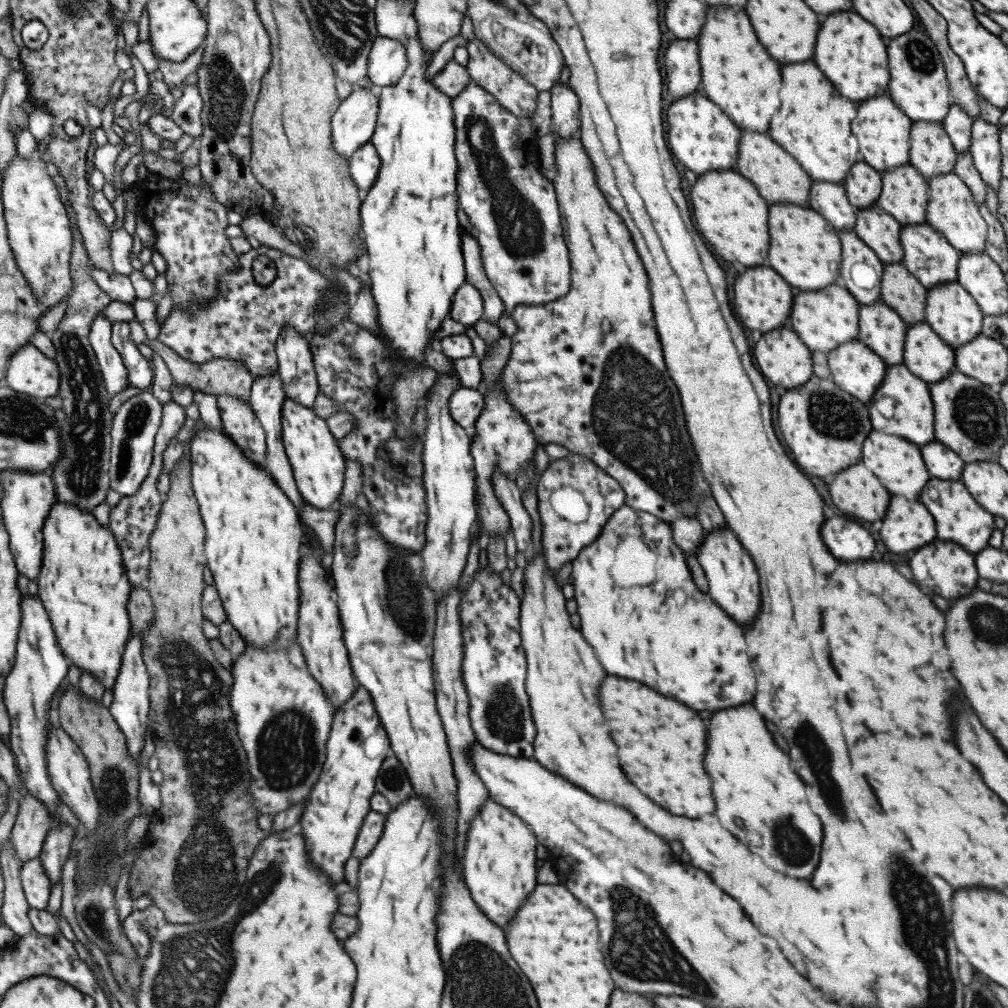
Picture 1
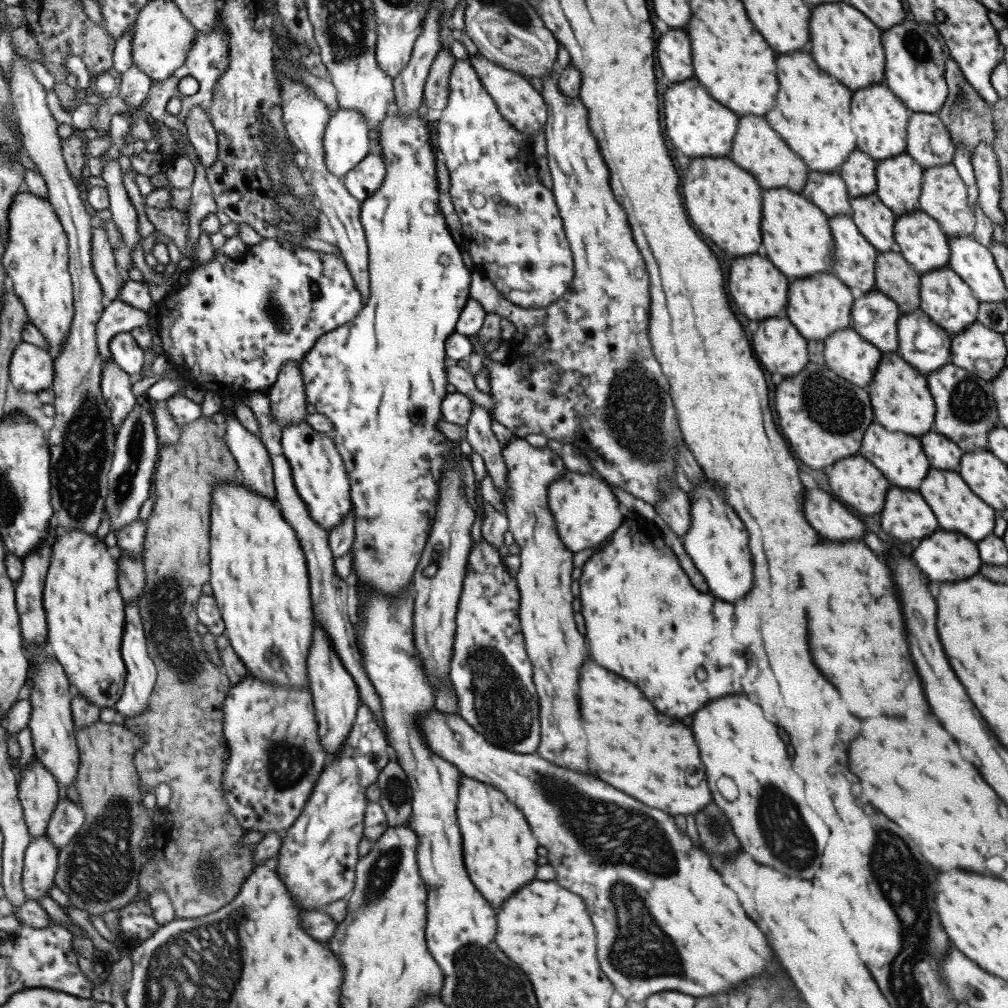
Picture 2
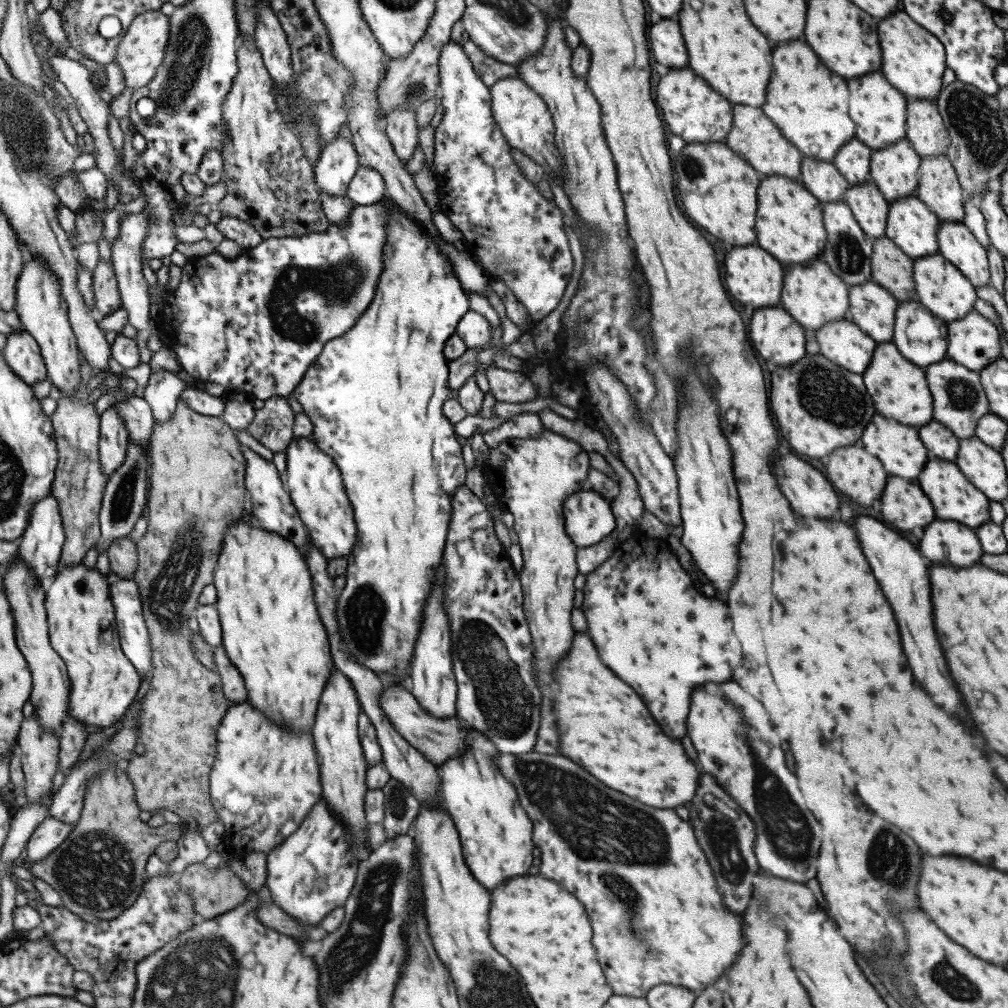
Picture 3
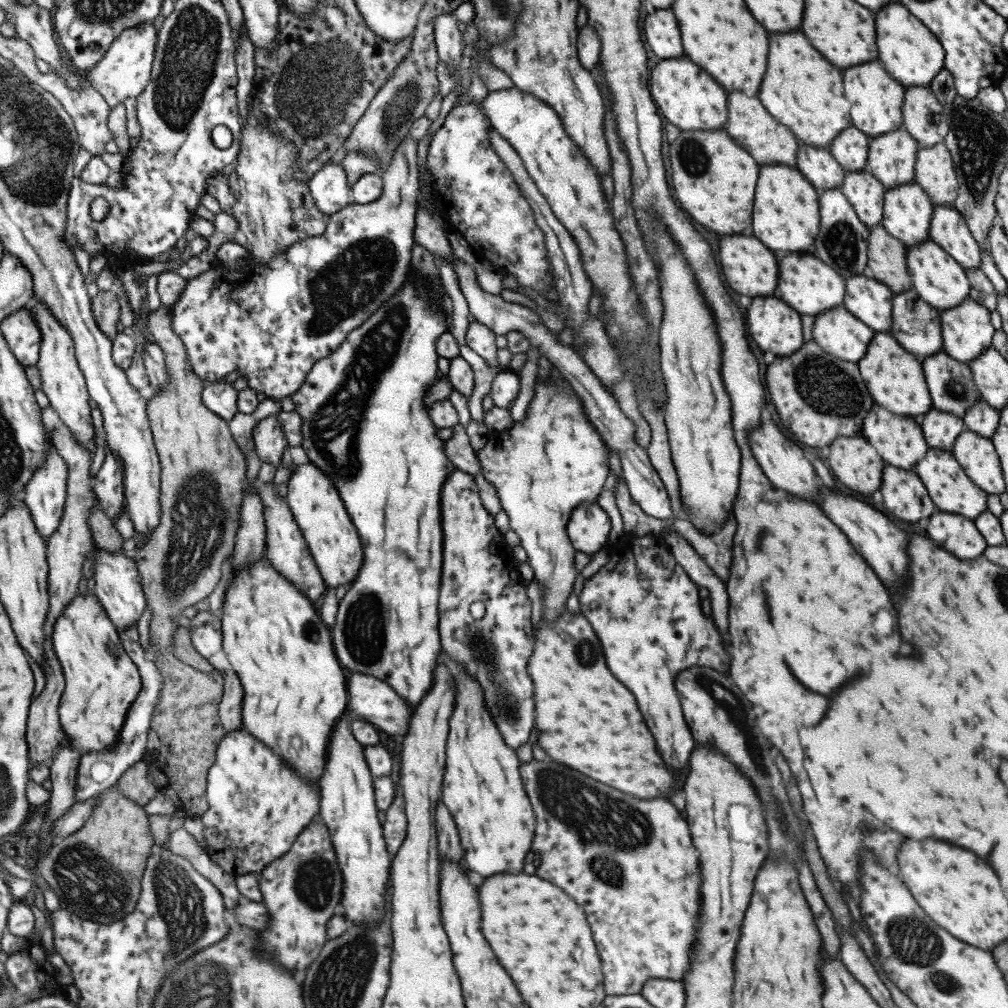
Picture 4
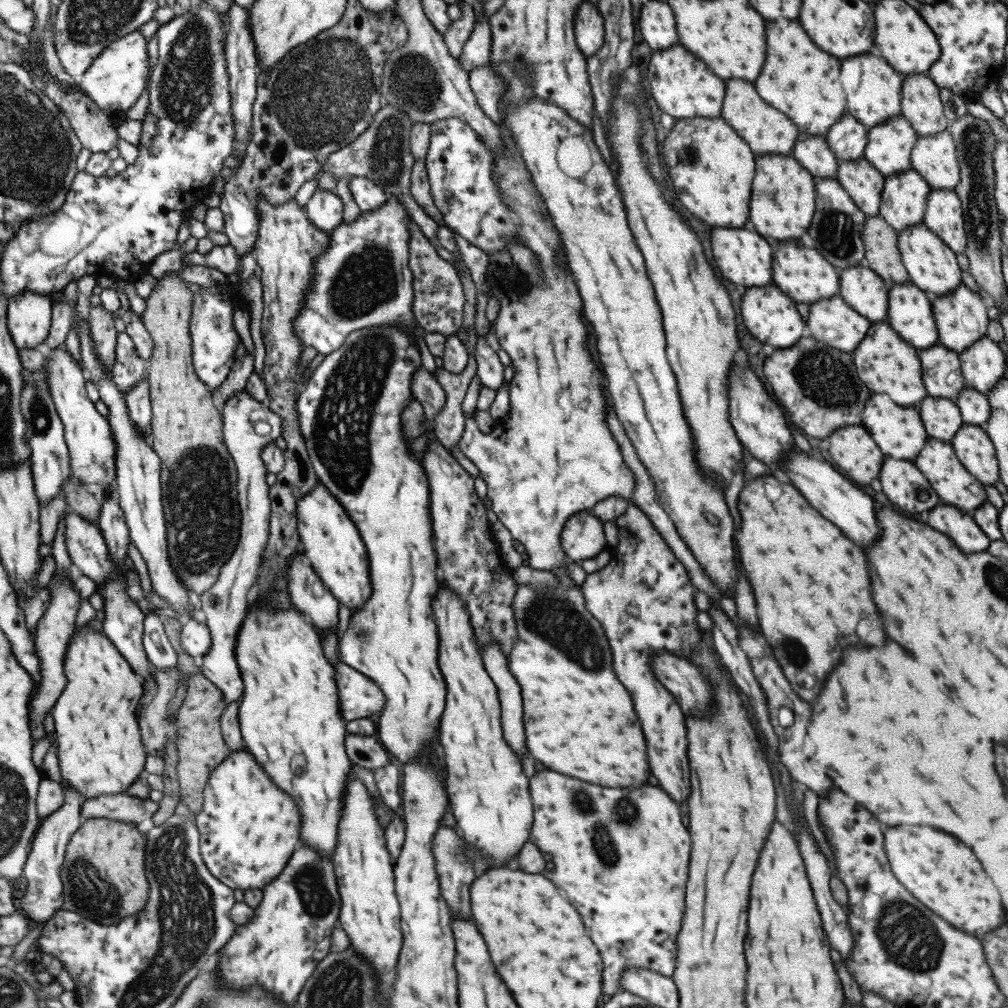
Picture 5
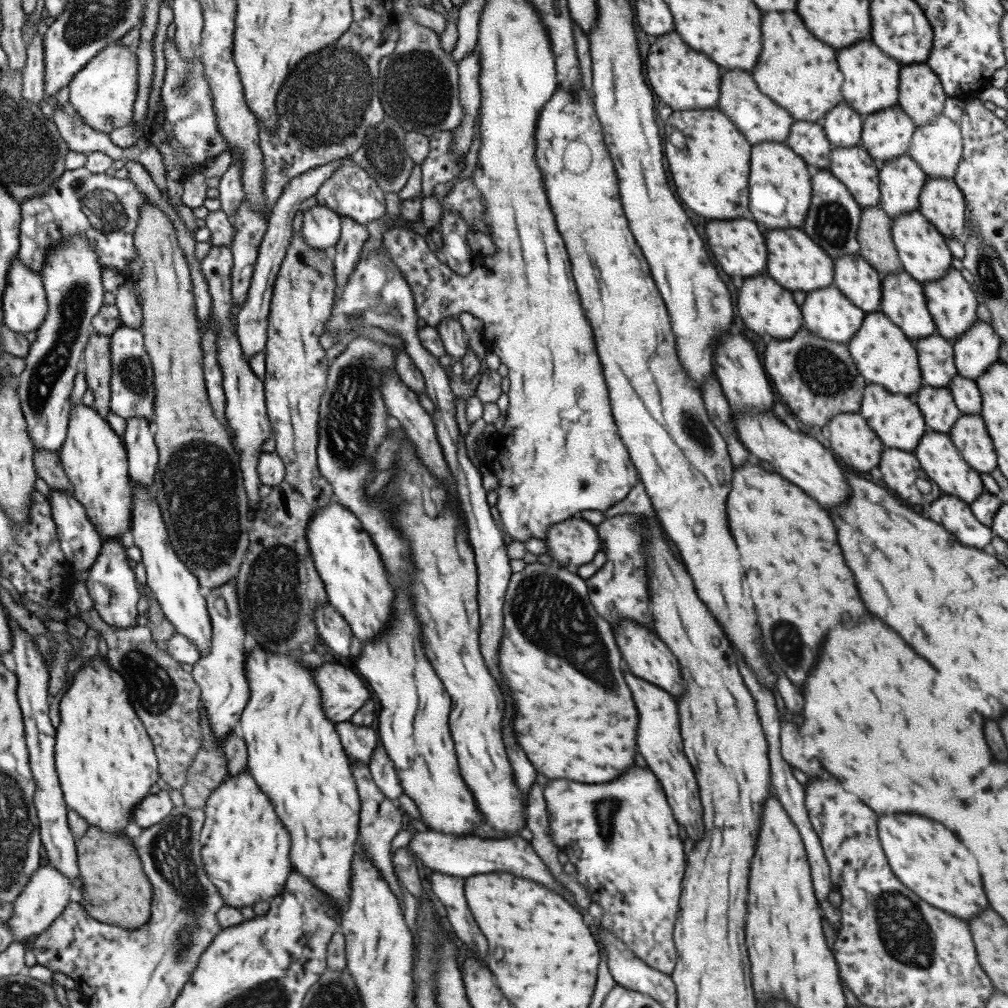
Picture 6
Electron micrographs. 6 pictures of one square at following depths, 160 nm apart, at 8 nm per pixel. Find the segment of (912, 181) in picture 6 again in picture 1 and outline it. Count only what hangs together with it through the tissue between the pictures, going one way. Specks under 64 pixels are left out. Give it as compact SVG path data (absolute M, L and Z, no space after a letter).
M926 222L901 226L899 240L903 254L899 262L904 265L926 290L938 284L956 280L956 268L960 253L932 226L929 226Z

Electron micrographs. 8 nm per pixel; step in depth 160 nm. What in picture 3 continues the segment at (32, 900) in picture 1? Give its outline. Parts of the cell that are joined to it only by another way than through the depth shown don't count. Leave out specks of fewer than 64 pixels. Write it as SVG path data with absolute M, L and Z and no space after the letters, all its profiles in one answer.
M47 817L34 831L27 848L29 864L38 863L57 850L73 832L76 824L66 823L59 818Z

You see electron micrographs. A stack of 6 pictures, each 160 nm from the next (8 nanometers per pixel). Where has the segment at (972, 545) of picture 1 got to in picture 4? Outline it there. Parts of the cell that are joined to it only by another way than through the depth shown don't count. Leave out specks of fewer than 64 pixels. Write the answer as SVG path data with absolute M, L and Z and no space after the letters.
M928 447L928 451L915 463L912 470L915 470L915 474L927 488L935 511L953 513L971 521L985 512L986 492L970 481L950 452Z

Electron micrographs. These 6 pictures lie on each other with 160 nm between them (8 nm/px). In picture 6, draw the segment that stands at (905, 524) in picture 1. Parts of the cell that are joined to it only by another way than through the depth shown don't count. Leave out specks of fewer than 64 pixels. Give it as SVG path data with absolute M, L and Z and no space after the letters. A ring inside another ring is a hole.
M883 448L878 465L881 472L881 480L885 486L897 494L897 498L909 502L909 504L929 504L939 494L943 494L939 487L928 479L921 470L918 460L913 453L908 453L895 448ZM917 480L925 480L929 490L923 494L917 486Z

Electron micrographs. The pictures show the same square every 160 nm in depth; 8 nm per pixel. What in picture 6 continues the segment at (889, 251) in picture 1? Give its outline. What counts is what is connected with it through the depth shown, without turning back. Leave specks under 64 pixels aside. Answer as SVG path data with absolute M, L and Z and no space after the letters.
M861 145L850 147L831 146L829 155L829 166L827 171L840 180L845 188L851 193L855 202L863 207L875 207L879 202L878 191L878 167L867 151Z

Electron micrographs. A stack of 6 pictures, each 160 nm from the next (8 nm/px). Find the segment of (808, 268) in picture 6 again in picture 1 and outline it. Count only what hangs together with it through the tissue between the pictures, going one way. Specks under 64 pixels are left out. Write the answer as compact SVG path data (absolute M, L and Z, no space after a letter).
M833 282L821 290L794 291L792 301L787 323L811 352L818 350L827 354L838 344L857 338L860 305L839 282Z

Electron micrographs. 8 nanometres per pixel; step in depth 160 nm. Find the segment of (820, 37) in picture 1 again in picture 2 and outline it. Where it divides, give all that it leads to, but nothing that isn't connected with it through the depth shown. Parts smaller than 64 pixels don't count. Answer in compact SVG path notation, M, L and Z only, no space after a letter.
M833 2L821 4L811 10L809 18L809 44L815 64L841 82L849 90L863 88L883 80L883 50L879 44L879 28L873 26L861 12L855 8Z

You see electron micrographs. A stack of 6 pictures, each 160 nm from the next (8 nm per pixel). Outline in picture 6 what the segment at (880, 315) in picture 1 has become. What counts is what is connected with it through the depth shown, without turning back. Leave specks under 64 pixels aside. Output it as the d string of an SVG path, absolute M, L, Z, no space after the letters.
M858 254L832 260L832 284L857 309L872 313L881 304L881 275Z

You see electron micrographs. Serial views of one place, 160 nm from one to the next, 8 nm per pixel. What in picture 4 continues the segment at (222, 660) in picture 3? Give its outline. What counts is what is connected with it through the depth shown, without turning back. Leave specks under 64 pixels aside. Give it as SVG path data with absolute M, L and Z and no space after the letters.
M220 670L223 677L223 692L218 704L218 717L226 732L237 730L242 726L240 706L242 703L242 686L237 675L231 670Z

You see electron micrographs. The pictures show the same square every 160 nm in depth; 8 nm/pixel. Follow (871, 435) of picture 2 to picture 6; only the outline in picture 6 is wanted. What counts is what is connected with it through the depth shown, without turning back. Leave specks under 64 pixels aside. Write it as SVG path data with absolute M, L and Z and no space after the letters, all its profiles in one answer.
M867 382L863 389L863 400L859 414L865 418L869 428L877 435L883 448L899 448L912 453L926 430L923 417L911 396L889 394L885 388Z

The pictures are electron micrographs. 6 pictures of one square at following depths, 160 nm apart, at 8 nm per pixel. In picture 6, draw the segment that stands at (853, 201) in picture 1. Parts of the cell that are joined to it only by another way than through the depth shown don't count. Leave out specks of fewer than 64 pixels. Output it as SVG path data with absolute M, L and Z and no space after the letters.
M843 101L821 119L825 138L833 147L859 145L863 117Z

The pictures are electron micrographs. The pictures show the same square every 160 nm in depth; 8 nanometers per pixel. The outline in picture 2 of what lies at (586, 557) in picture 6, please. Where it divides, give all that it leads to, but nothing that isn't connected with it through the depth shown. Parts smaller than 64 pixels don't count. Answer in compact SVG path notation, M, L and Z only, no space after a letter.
M567 469L548 486L547 502L547 508L555 522L557 538L573 554L585 548L596 547L607 540L621 525L625 513L605 480L596 475L581 475Z

